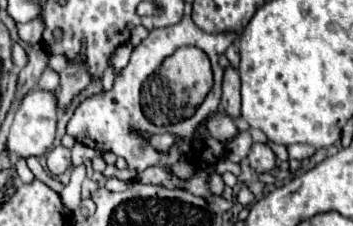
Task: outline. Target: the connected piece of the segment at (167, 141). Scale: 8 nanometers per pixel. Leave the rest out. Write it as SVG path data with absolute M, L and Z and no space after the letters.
M142 133L142 137L144 137L150 145L154 145L154 149L158 149L158 151L162 151L162 153L166 153L166 151L176 143L176 137L174 137L174 135L170 135L170 133L166 133L166 135Z

